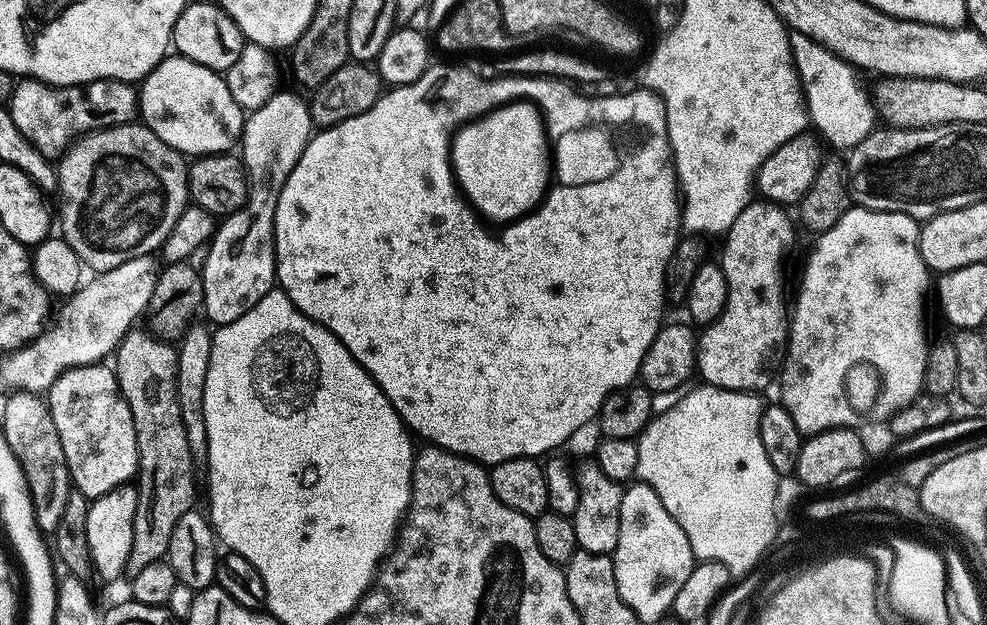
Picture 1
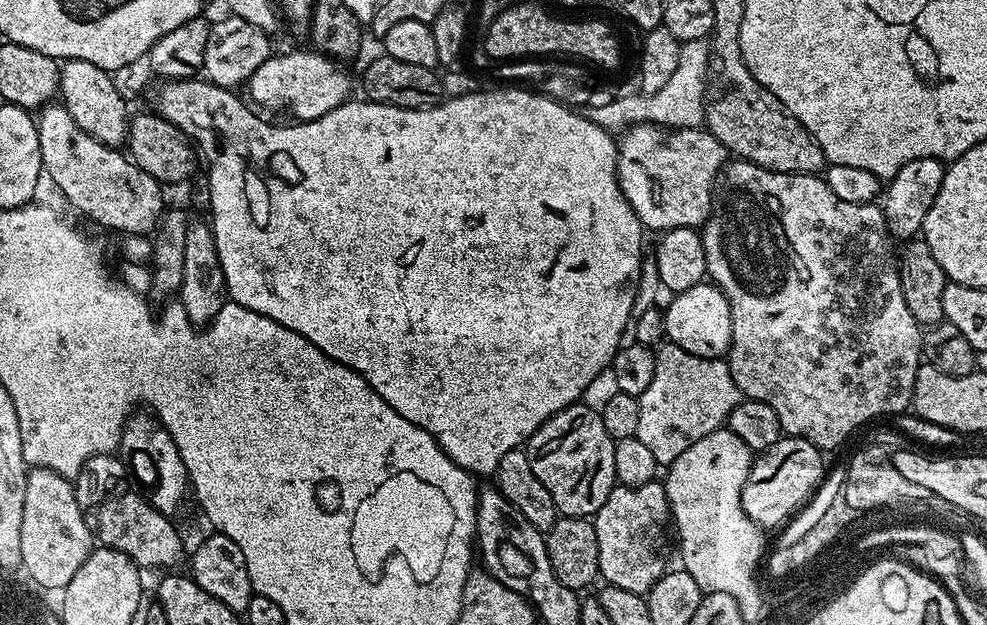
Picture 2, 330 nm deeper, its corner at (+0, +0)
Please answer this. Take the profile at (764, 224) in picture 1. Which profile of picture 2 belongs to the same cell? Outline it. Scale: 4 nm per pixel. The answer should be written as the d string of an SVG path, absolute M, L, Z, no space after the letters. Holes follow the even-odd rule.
M702 282L685 292L675 293L671 297L668 309L663 309L664 335L671 343L698 358L719 360L727 357L728 347L732 344L732 323L730 306L722 290L711 282Z

